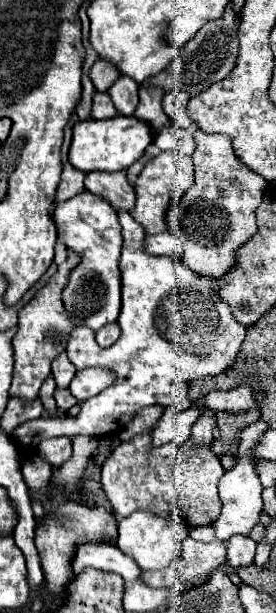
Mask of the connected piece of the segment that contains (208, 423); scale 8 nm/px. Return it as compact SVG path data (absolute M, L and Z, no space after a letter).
M203 412L197 422L193 424L193 434L191 434L191 440L197 442L197 444L205 444L209 446L213 442L213 436L211 436L211 430L215 426L215 412Z

